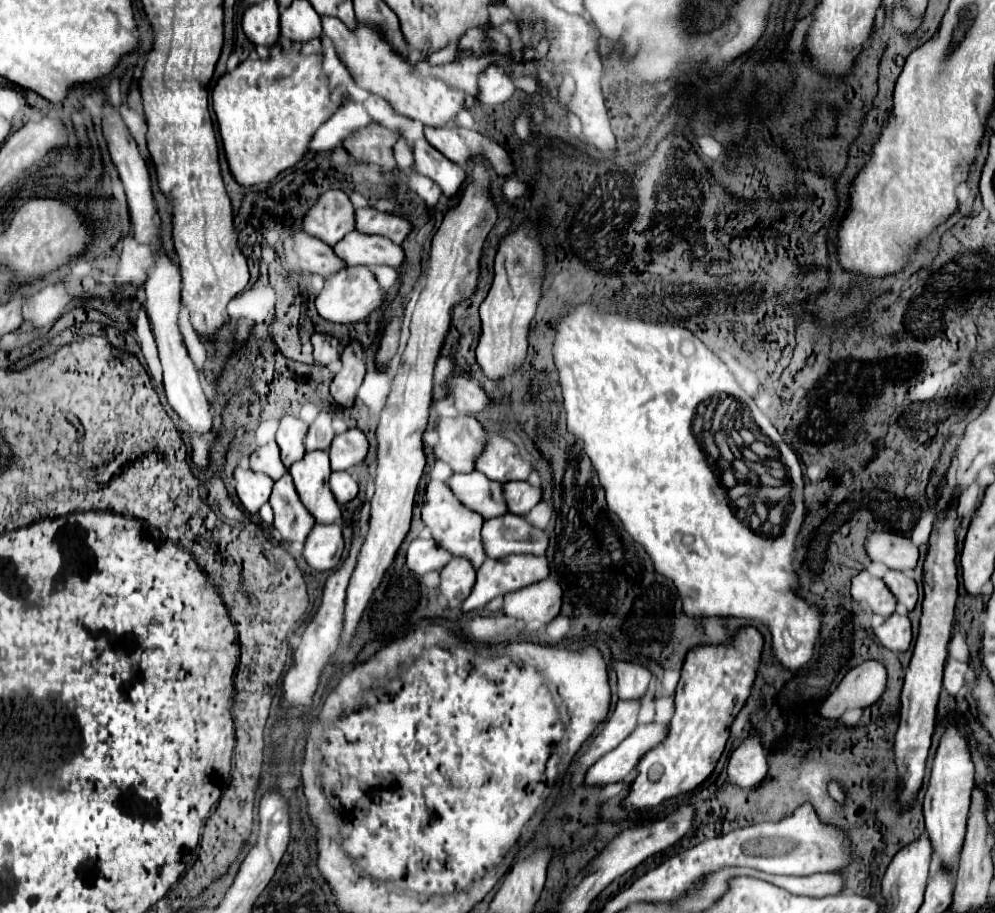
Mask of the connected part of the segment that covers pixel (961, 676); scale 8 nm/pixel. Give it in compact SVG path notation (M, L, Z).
M947 659L945 663L945 675L943 675L943 685L947 689L949 695L957 695L959 689L965 683L965 673L967 673L969 665L955 661L955 659Z

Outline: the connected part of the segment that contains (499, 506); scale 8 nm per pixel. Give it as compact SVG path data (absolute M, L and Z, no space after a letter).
M473 471L469 475L455 473L449 479L449 487L453 489L455 497L463 505L481 513L485 519L507 513L507 503L503 497L503 483L491 481L479 471Z

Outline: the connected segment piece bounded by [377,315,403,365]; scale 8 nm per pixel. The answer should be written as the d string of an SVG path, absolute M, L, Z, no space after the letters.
M393 315L389 325L387 325L387 331L381 339L381 347L379 347L379 353L377 353L377 361L381 365L387 365L399 351L399 329L401 329L401 315Z

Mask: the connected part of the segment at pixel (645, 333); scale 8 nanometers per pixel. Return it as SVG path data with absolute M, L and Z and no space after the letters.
M579 305L563 319L563 323L559 325L557 337L555 337L553 357L555 357L555 365L557 365L557 371L559 371L559 381L561 381L561 387L563 387L563 405L565 405L565 411L567 411L569 431L577 439L583 441L585 451L587 451L589 459L593 461L593 467L595 467L595 471L599 475L599 481L605 489L609 509L613 509L613 513L617 513L621 517L627 533L637 543L645 545L645 549L649 549L649 557L653 557L653 565L657 565L657 571L661 575L665 575L667 579L671 579L675 583L675 587L679 589L679 593L683 597L683 611L687 615L723 615L723 617L733 615L733 617L747 617L747 619L765 621L771 627L775 657L791 671L797 671L797 669L805 667L813 659L815 641L819 637L819 611L817 611L817 607L811 607L801 597L797 597L795 591L791 589L791 585L797 585L795 569L791 565L791 553L793 553L797 531L801 527L803 505L801 505L799 499L791 499L789 517L785 517L783 531L777 537L767 537L767 535L761 535L761 533L755 533L753 529L749 529L743 521L739 521L731 513L727 491L719 483L719 479L715 477L711 467L707 465L705 451L701 449L701 445L695 437L695 431L693 431L693 425L713 425L713 397L717 397L721 393L731 393L735 399L745 399L745 393L737 385L737 381L731 375L731 371L727 369L727 365L715 353L711 353L703 345L703 341L699 341L687 329L673 327L673 325L661 325L661 323L645 323L645 321L637 321L637 319L629 319L629 317L621 317L621 315L611 315L611 313L601 313L599 309L593 309L593 305Z

